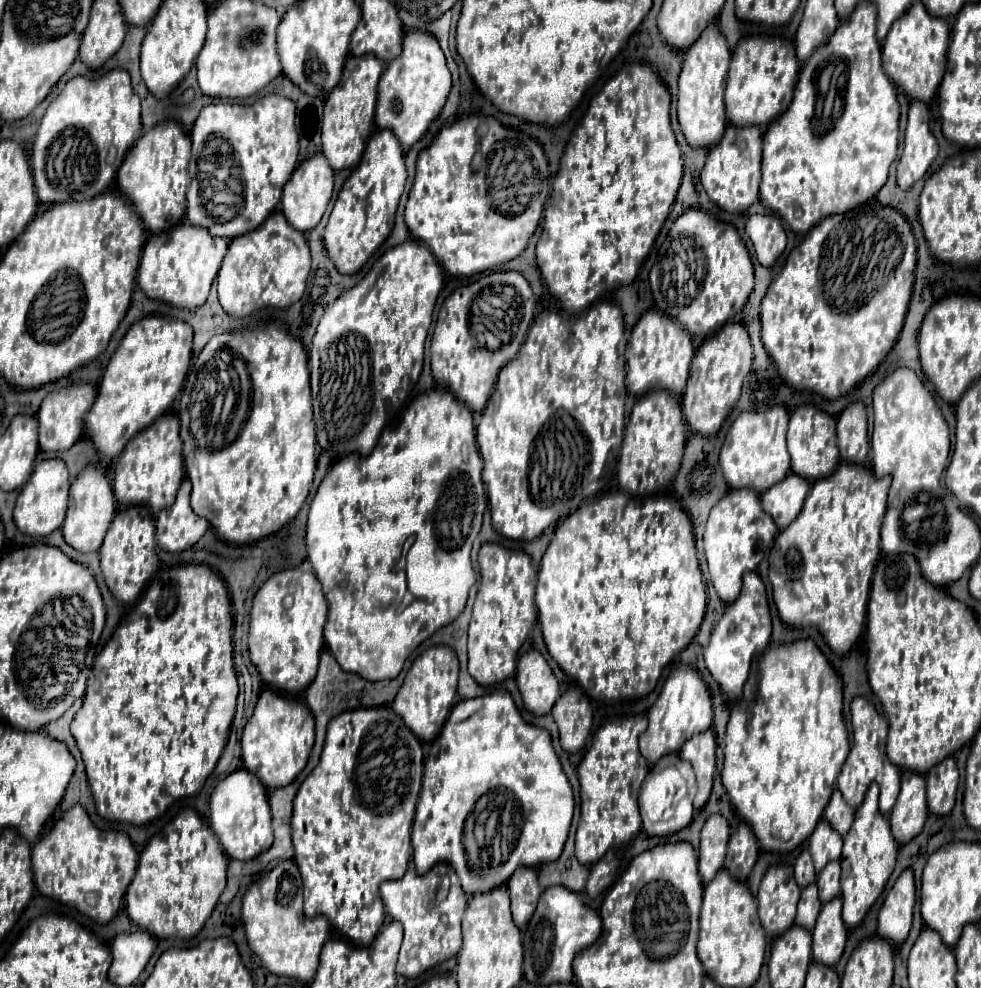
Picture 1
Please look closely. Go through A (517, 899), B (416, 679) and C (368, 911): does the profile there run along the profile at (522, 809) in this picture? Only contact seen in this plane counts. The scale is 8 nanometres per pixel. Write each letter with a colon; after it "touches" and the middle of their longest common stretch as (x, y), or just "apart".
A: touches (517, 869)
B: touches (443, 723)
C: touches (415, 808)

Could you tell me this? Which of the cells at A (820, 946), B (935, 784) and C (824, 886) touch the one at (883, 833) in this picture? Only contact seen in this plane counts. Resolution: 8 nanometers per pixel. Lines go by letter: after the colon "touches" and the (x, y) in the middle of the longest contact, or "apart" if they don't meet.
A: touches (841, 913)
B: apart
C: touches (839, 877)

